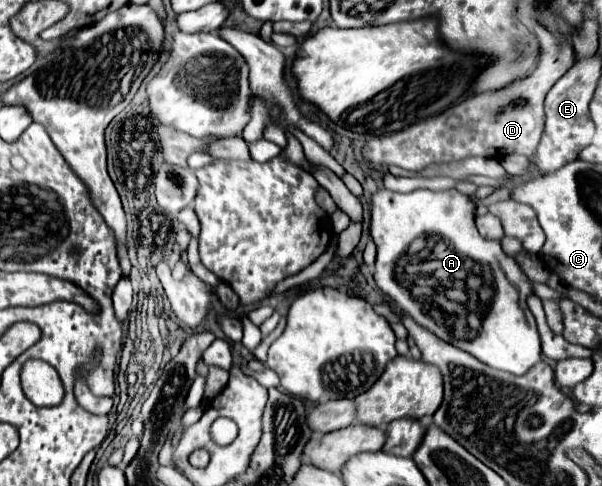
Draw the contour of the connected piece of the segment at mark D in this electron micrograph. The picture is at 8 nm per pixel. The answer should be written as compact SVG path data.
M543 25L535 27L533 31L541 43L541 57L529 77L515 81L499 91L467 97L447 111L415 123L403 131L369 139L361 149L363 161L371 165L397 165L401 169L419 173L433 163L455 163L467 157L503 159L511 153L533 157L541 133L545 131L545 95L555 85L555 81L575 63L575 51L569 43L559 41Z

